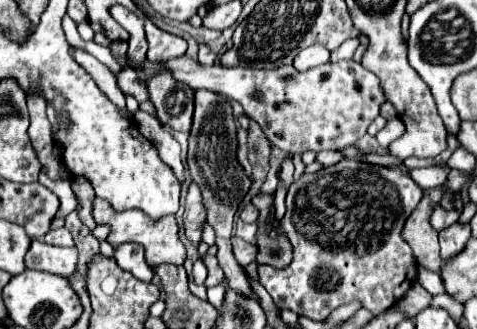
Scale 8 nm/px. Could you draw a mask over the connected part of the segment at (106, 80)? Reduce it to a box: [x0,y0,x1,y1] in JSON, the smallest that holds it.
[73,49,133,119]

